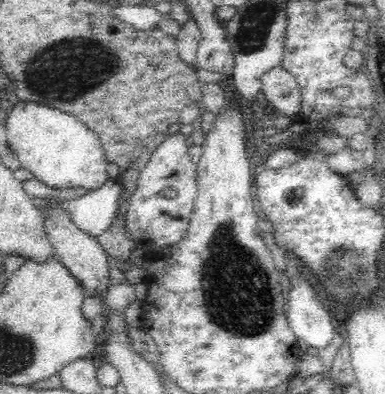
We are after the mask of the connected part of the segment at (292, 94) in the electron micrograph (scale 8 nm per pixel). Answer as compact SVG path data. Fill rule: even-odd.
M280 65L269 69L260 77L262 93L275 109L289 119L298 120L303 113L302 94L297 80Z

